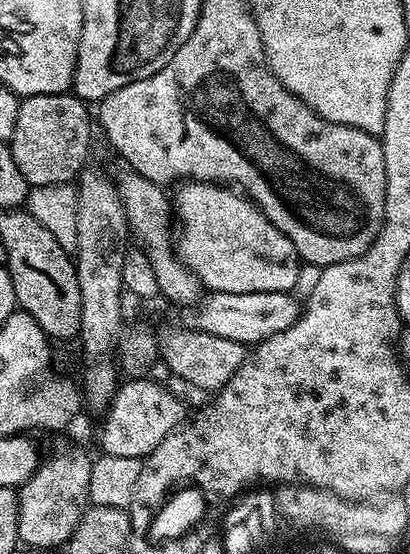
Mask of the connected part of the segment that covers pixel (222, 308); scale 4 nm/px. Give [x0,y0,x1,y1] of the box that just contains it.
[186,291,301,345]

